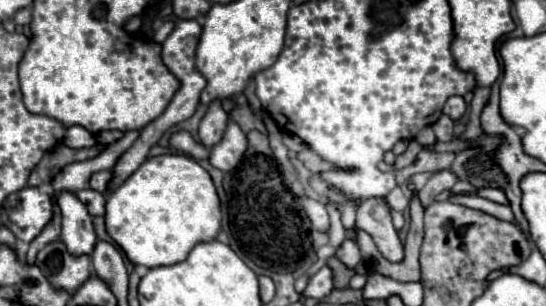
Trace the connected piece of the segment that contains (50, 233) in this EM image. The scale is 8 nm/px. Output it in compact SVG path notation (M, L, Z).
M54 205L54 219L52 219L50 225L46 225L46 229L30 243L26 261L28 261L28 263L34 263L34 261L36 261L36 253L38 253L44 245L48 245L50 241L56 241L56 239L58 239L58 233L60 233L60 211L58 211L58 205Z

